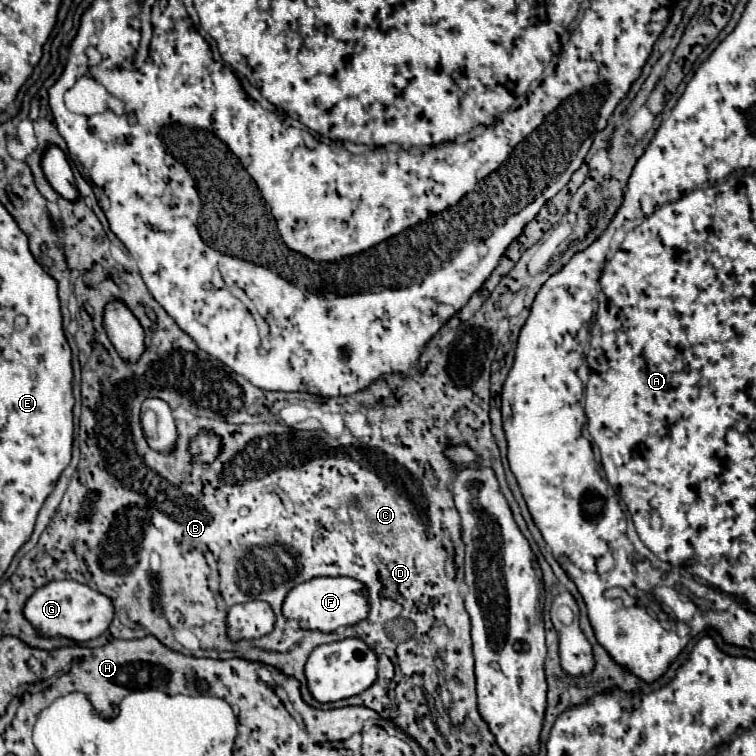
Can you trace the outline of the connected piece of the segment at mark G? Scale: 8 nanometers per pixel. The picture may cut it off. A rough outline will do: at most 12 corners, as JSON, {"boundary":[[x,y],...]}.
{"boundary":[[54,580],[24,604],[44,638],[88,642],[112,622],[110,598]]}

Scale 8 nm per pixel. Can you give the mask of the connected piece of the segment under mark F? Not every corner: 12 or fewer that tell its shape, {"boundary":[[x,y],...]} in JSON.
{"boundary":[[314,578],[282,604],[302,630],[336,632],[368,616],[352,578]]}

